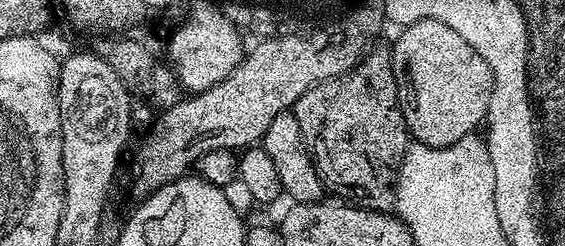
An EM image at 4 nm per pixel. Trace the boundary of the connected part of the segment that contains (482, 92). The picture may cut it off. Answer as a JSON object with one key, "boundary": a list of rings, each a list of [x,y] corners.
{"boundary":[[[437,19],[412,21],[402,30],[391,49],[391,66],[399,81],[399,106],[403,108],[407,132],[414,140],[431,147],[445,147],[457,139],[470,137],[484,124],[489,111],[489,101],[495,90],[495,79],[489,63],[445,23]]]}

